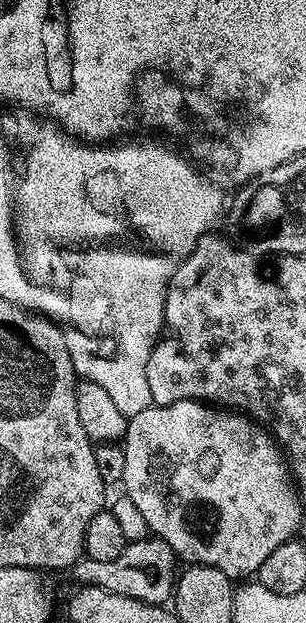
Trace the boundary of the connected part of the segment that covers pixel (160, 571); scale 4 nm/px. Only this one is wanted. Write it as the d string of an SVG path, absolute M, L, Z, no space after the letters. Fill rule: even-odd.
M148 536L130 541L116 560L91 560L82 557L75 567L78 583L101 586L135 600L165 604L173 597L175 579L179 574L179 562L171 547L162 538Z

